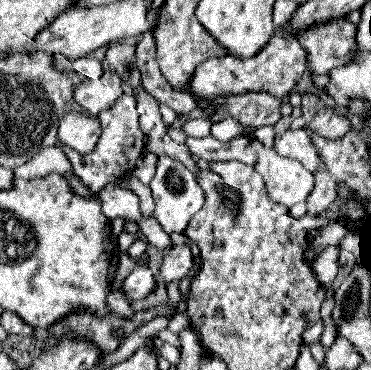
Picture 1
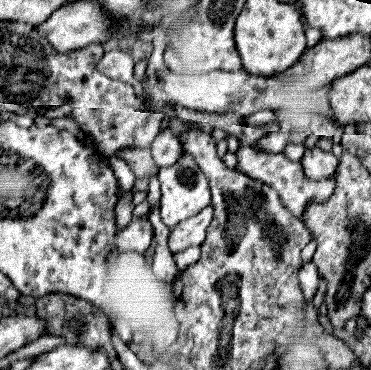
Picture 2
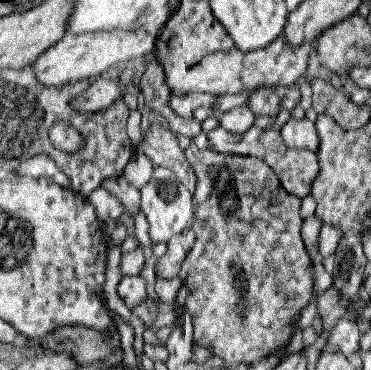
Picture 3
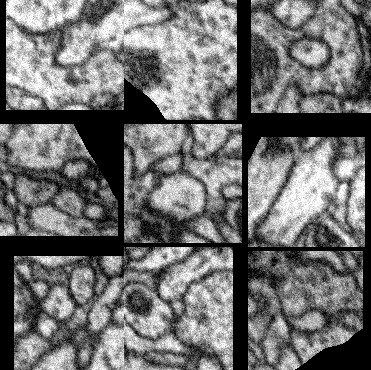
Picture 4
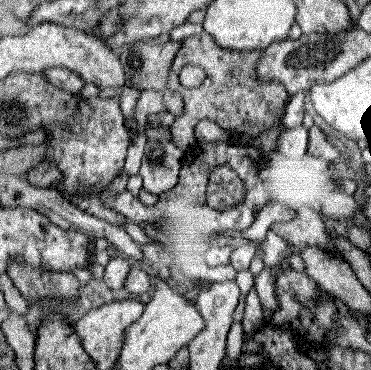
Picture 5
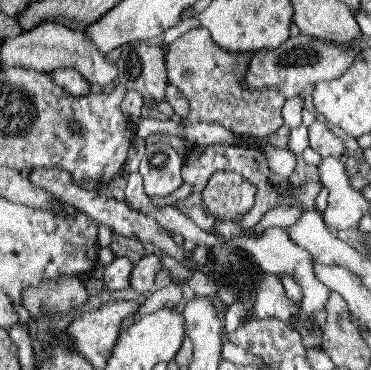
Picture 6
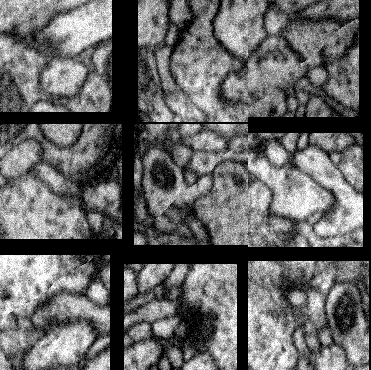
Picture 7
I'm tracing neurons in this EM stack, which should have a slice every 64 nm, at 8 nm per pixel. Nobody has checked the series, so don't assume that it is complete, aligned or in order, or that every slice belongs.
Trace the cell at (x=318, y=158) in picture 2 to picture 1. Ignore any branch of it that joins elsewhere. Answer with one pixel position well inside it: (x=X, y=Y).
(x=298, y=146)

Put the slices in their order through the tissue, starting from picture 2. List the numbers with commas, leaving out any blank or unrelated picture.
2, 3, 1, 7, 4, 6, 5

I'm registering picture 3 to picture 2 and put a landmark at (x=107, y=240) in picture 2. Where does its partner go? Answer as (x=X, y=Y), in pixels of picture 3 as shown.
(x=104, y=270)

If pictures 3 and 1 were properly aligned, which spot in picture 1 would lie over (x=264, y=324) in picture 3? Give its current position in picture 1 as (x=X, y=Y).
(x=273, y=344)

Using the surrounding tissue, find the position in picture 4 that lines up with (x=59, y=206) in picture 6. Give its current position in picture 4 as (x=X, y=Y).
(x=196, y=12)

